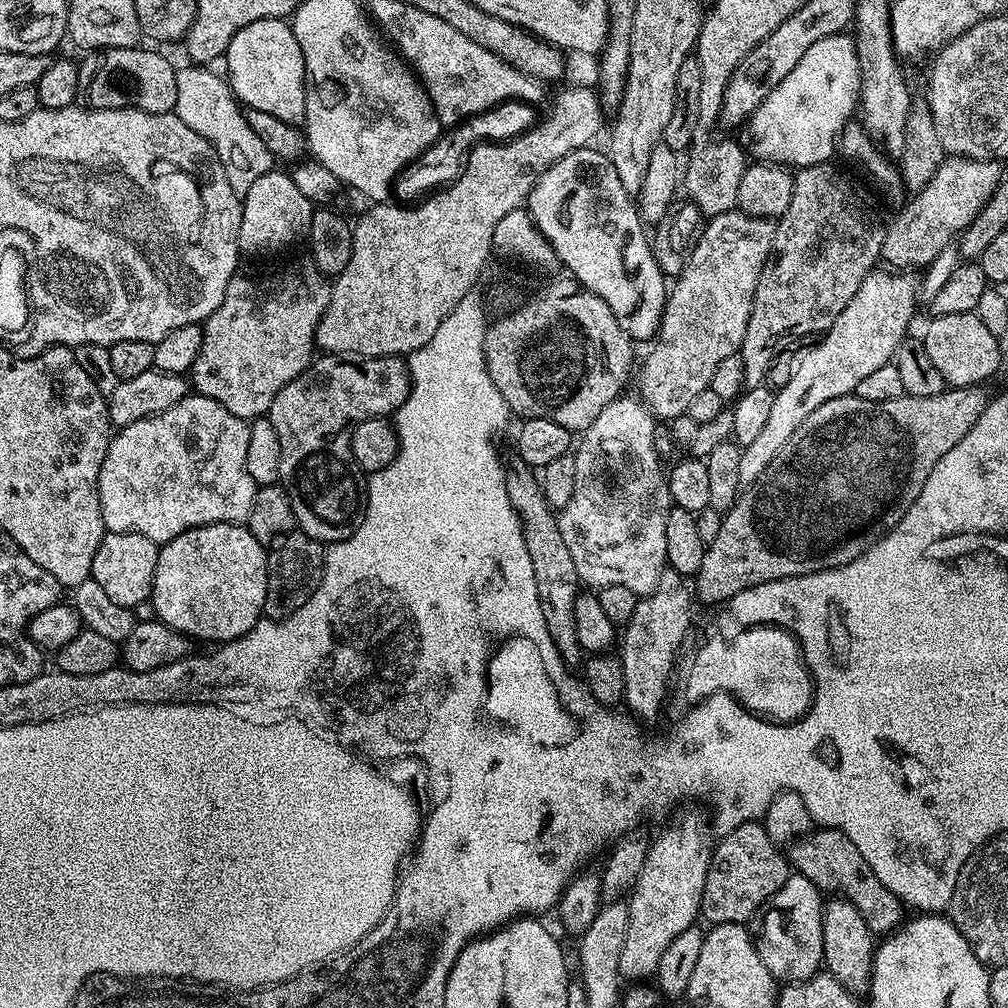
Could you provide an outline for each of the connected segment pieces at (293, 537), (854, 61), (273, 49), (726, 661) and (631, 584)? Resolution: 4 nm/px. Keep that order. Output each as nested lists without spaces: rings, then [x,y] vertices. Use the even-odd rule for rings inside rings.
[[[299,530],[281,536],[267,549],[268,553],[268,589],[262,612],[269,620],[284,620],[294,610],[302,610],[306,602],[318,590],[324,573],[325,545],[310,538]]]
[[[848,34],[822,38],[822,42],[814,42],[798,66],[766,94],[747,121],[746,129],[752,139],[751,155],[757,161],[783,164],[796,170],[831,161],[841,132],[855,117],[852,115],[857,115],[859,102],[860,63],[855,39]]]
[[[287,19],[250,22],[250,26],[238,30],[228,47],[227,60],[226,79],[245,109],[263,110],[287,124],[303,121],[308,97],[304,59]]]
[[[753,625],[742,629],[734,638],[726,640],[718,634],[708,634],[698,645],[695,635],[688,635],[685,648],[679,653],[676,666],[676,686],[681,699],[688,704],[702,699],[692,696],[692,688],[712,688],[715,694],[731,694],[748,711],[773,718],[778,722],[794,722],[806,713],[812,704],[814,681],[804,663],[799,641],[787,629],[777,625]]]
[[[635,395],[617,396],[598,418],[579,437],[575,449],[578,470],[574,477],[574,494],[565,508],[559,509],[558,519],[562,539],[574,558],[574,570],[589,589],[606,586],[626,586],[641,598],[648,596],[659,584],[659,579],[669,567],[666,558],[666,514],[673,508],[670,490],[662,467],[660,455],[654,450],[654,430],[657,421],[647,404]]]

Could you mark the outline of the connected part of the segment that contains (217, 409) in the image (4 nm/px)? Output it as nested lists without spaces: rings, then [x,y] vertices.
[[[189,394],[182,398],[182,402],[170,406],[170,410],[162,410],[150,418],[142,418],[130,426],[119,429],[113,435],[110,446],[106,450],[106,458],[102,462],[100,473],[96,479],[105,529],[110,532],[146,534],[146,538],[150,538],[159,546],[178,538],[178,534],[182,534],[186,530],[201,528],[204,524],[239,524],[247,521],[250,506],[254,502],[254,494],[258,487],[254,478],[250,478],[250,470],[246,470],[246,449],[250,446],[248,426],[249,421],[230,414],[230,410],[226,410],[226,406],[222,406],[222,402],[214,402],[214,398],[206,398],[199,394]]]

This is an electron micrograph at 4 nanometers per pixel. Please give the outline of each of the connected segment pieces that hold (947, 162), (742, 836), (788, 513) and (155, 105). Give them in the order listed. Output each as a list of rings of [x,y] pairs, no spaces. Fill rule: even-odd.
[[[949,155],[938,166],[934,178],[926,182],[921,192],[884,229],[884,245],[880,251],[883,263],[892,270],[927,268],[942,249],[965,232],[992,197],[1002,179],[1001,161],[975,160],[969,156]]]
[[[746,822],[723,833],[715,841],[706,886],[700,895],[700,915],[705,921],[708,919],[709,925],[747,925],[768,903],[768,899],[782,890],[789,878],[790,865],[781,845],[774,843],[770,834],[766,834],[763,823]]]
[[[980,386],[945,387],[938,394],[905,394],[890,402],[866,402],[853,394],[818,406],[818,410],[794,430],[778,458],[774,458],[764,473],[741,491],[734,506],[723,513],[722,530],[718,530],[718,538],[705,547],[702,566],[695,574],[695,595],[700,595],[704,604],[720,604],[723,600],[725,603],[742,590],[762,582],[854,562],[854,558],[870,550],[870,546],[902,522],[906,510],[910,510],[918,494],[922,494],[930,470],[970,434],[990,399],[984,390]]]
[[[137,46],[135,48],[102,48],[89,51],[87,55],[85,55],[88,57],[86,57],[84,61],[81,59],[78,64],[80,69],[80,73],[78,74],[78,86],[80,87],[79,99],[89,108],[137,108],[146,114],[166,114],[167,112],[173,111],[178,102],[177,65],[172,65],[162,53],[151,52],[150,49],[144,47],[145,46]]]

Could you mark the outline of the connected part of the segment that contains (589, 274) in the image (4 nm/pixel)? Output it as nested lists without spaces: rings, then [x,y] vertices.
[[[579,148],[554,162],[528,196],[526,211],[554,250],[557,261],[572,271],[571,279],[610,306],[618,326],[633,342],[651,341],[659,333],[666,277],[652,253],[633,193],[622,186],[618,170],[601,149]]]

